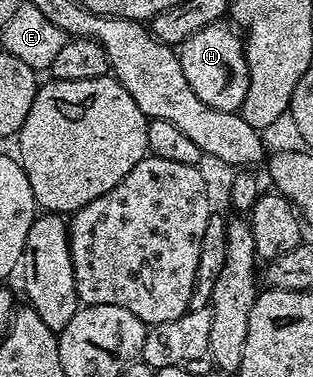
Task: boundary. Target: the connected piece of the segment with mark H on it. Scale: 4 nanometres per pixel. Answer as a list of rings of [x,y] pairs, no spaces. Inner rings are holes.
[[[229,21],[213,22],[200,32],[188,36],[177,51],[180,60],[180,68],[184,68],[184,76],[191,86],[192,92],[217,110],[231,112],[241,111],[244,104],[244,96],[248,92],[250,83],[250,69],[246,63],[246,48],[244,38],[229,26]]]

